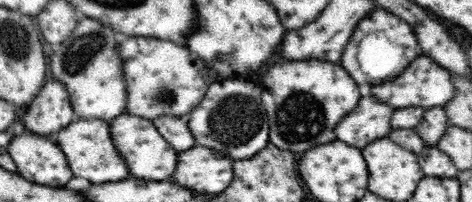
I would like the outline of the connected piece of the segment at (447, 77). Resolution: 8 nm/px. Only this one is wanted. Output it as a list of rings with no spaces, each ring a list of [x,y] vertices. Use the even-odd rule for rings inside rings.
[[[419,56],[414,59],[400,75],[386,82],[372,84],[370,96],[378,98],[392,108],[423,107],[434,111],[438,106],[443,106],[454,97],[454,86],[452,86],[451,70],[436,63],[430,57]]]

